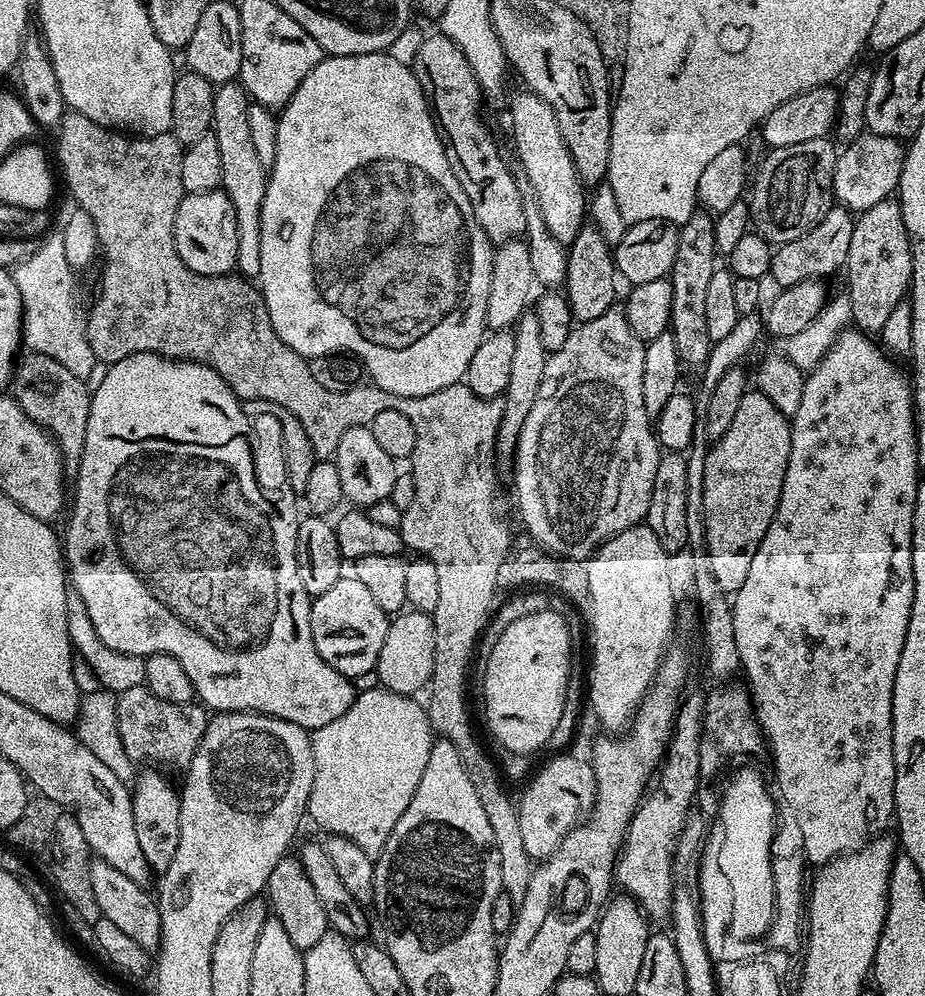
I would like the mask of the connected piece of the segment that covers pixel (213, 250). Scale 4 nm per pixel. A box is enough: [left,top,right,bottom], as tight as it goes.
[174,190,238,276]

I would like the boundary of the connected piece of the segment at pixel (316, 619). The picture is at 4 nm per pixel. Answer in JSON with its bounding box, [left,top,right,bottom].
[310,574,389,678]

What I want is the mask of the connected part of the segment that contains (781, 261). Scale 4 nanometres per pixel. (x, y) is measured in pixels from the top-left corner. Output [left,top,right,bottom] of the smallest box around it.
[770,206,856,289]

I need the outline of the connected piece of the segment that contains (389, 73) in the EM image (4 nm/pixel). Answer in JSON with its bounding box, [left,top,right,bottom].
[258,51,494,396]

